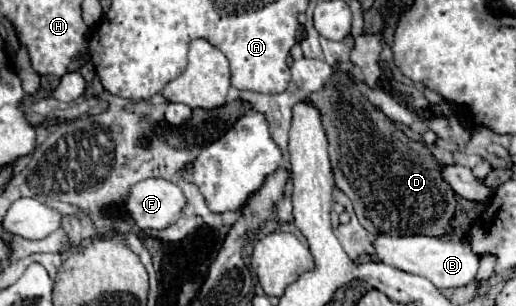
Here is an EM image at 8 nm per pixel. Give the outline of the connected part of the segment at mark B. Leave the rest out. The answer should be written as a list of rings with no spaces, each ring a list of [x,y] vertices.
[[[379,235],[375,241],[375,255],[379,261],[397,267],[405,273],[427,277],[437,289],[467,287],[475,283],[479,269],[479,255],[473,253],[467,245],[459,241],[441,241],[437,237],[427,237],[427,235],[411,235],[411,237]]]

